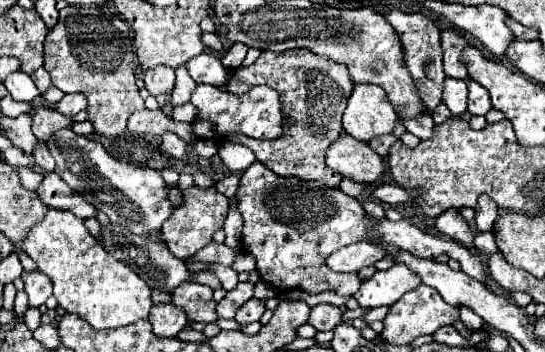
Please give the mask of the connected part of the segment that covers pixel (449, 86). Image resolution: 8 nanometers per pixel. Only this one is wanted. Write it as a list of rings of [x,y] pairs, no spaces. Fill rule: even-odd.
[[[446,78],[444,82],[444,104],[450,108],[452,114],[466,112],[466,100],[468,100],[468,88],[464,80]]]

